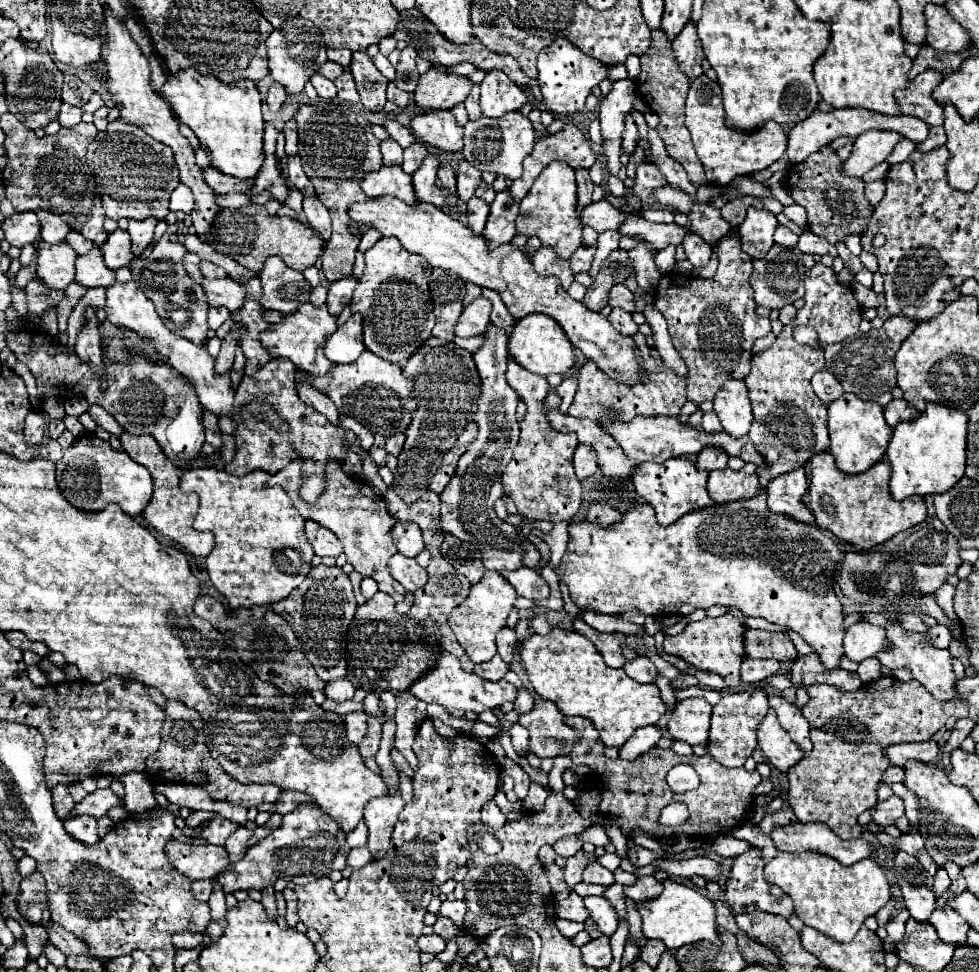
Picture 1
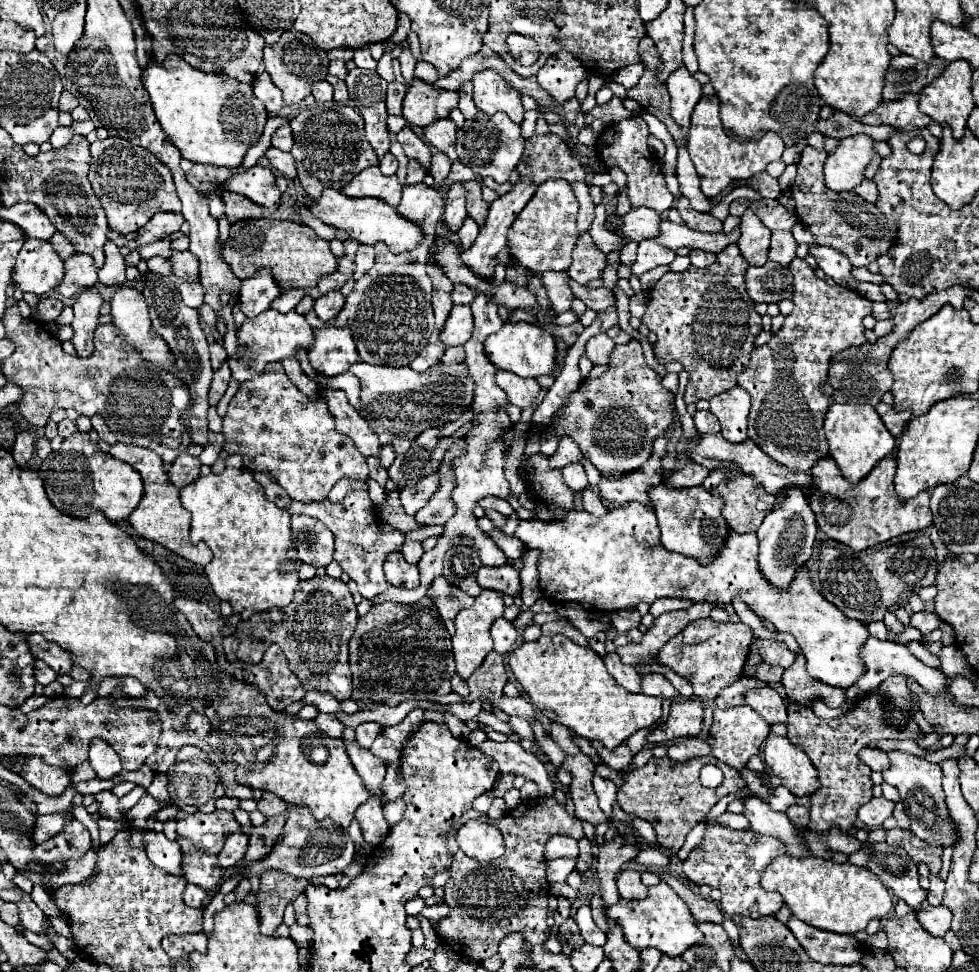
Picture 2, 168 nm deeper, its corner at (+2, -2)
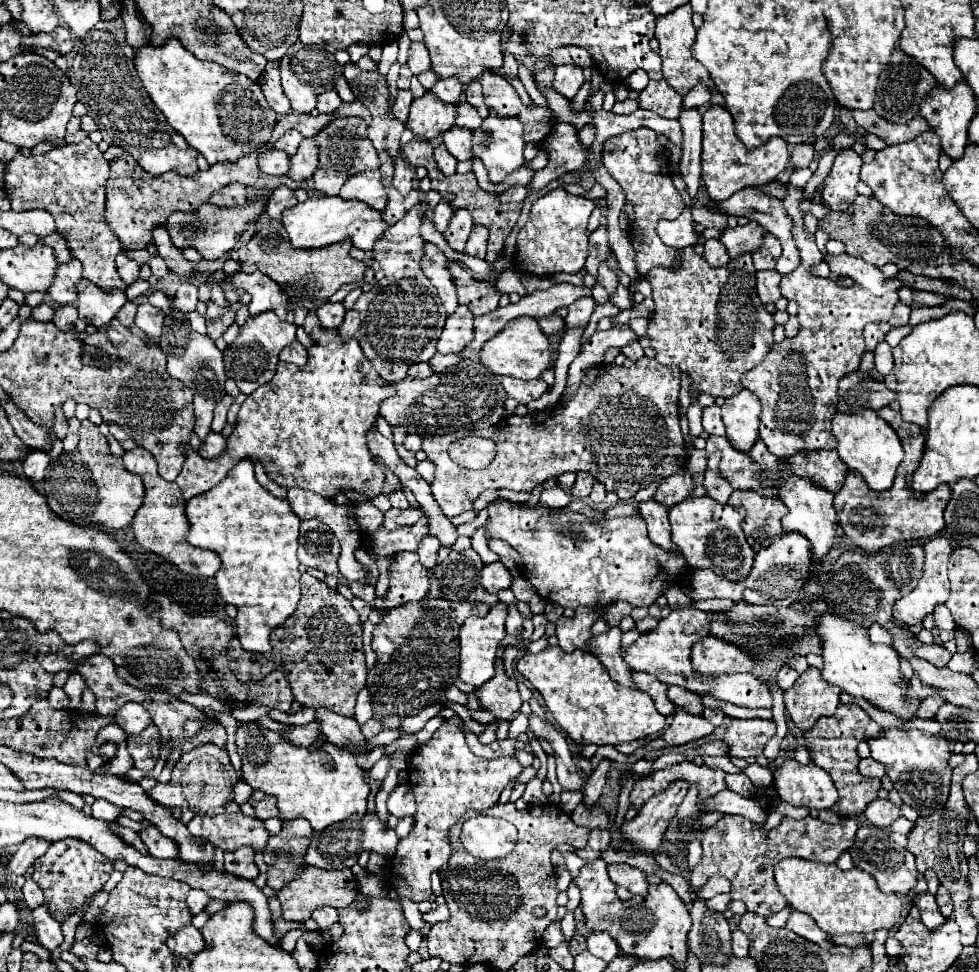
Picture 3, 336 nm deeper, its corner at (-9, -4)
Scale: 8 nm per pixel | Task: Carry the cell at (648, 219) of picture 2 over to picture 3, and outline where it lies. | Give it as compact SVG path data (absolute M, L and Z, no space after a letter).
M685 208L679 218L675 220L659 220L657 224L657 234L663 240L663 244L671 248L685 248L685 246L695 246L697 242L697 232L693 228L693 218L691 210Z

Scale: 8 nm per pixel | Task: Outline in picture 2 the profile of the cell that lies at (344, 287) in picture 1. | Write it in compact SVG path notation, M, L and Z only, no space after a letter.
M328 292L326 296L320 296L314 302L314 312L320 320L328 322L342 310L342 306L344 306L344 296L340 292Z

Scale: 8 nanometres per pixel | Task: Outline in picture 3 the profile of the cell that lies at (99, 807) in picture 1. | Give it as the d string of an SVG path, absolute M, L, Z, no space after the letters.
M27 838L25 842L19 844L19 850L13 854L13 858L9 860L7 864L7 870L17 874L17 876L23 876L27 872L29 866L33 866L33 862L43 854L47 852L49 848L49 840L45 838Z

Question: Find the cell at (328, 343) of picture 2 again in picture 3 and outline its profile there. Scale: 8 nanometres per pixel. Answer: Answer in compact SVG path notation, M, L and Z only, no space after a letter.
M309 312L303 328L313 340L313 346L307 348L307 366L297 368L287 362L279 362L273 380L259 386L253 394L247 396L247 400L241 404L237 424L227 440L227 450L221 454L221 458L205 460L193 450L187 454L187 462L183 464L183 470L175 480L185 500L217 486L225 478L225 474L243 458L257 458L267 470L267 476L283 488L297 486L311 490L323 498L333 498L341 490L351 490L363 496L381 494L385 484L383 466L373 460L367 448L365 432L373 426L381 400L389 398L393 394L393 388L385 386L379 374L375 374L375 368L371 366L371 362L367 362L357 340L343 340L339 336L339 330L323 328L315 312Z

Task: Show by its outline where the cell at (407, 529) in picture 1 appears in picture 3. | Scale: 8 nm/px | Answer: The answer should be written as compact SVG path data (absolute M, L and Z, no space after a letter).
M425 536L417 548L419 560L425 568L433 568L435 566L435 558L437 558L437 550L439 550L439 540L435 536Z

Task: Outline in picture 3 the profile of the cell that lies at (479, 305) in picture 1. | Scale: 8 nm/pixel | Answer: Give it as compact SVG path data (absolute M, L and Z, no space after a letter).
M459 306L455 314L447 316L443 334L437 340L437 352L441 354L451 354L451 352L461 352L475 336L473 328L473 314L467 306Z

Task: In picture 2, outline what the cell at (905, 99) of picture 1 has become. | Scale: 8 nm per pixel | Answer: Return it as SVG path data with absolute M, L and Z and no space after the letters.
M906 94L898 102L886 102L876 106L868 116L860 118L864 124L886 124L900 132L926 128L932 120L918 110L918 94Z

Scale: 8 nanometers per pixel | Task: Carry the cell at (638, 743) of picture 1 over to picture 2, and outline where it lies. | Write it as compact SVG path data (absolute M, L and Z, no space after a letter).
M620 744L616 750L608 752L608 748L600 748L596 750L598 756L600 756L600 762L610 766L610 768L616 768L616 770L622 770L622 768L628 768L630 762L632 762L632 754L628 750L626 744Z

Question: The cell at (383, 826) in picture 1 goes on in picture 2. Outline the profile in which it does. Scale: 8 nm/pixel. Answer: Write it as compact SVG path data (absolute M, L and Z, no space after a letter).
M344 740L346 746L346 754L352 762L352 766L356 768L356 772L360 774L360 778L364 780L366 786L370 786L374 790L374 794L380 798L380 784L386 776L386 764L382 760L378 760L370 750L362 748L358 742L348 742Z

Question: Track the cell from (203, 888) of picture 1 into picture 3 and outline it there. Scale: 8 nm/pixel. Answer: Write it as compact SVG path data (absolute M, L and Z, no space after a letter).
M193 888L191 892L189 892L189 896L187 896L187 906L191 908L191 912L193 914L199 914L199 912L203 912L205 910L205 906L209 904L209 894L205 892L205 890L197 890L197 888Z

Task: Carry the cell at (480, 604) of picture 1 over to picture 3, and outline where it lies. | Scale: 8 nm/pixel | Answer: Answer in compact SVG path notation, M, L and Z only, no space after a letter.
M497 602L495 606L491 606L489 614L485 618L479 616L471 616L463 622L461 626L461 634L459 634L459 644L461 644L461 652L459 652L459 678L475 688L479 688L481 684L485 684L487 680L491 680L495 676L495 658L497 658L497 648L501 644L501 640L505 638L505 622L507 618L507 604Z

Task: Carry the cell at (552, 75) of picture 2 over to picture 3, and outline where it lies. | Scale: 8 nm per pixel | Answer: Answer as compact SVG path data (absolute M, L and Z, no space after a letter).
M567 64L567 66L555 66L555 80L553 80L553 90L559 92L565 98L573 98L577 90L583 86L583 70L581 66Z

